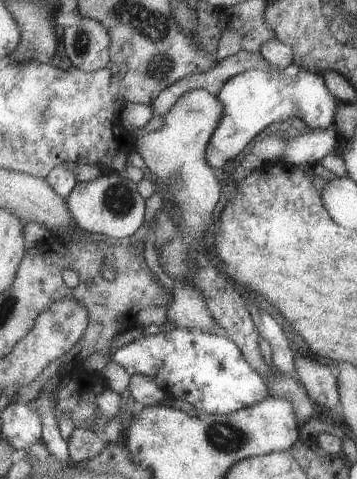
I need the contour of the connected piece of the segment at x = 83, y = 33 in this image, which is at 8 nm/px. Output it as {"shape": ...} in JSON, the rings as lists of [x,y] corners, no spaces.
{"shape":[[[88,17],[66,28],[64,50],[72,65],[86,72],[94,72],[111,65],[112,37],[108,29],[97,20]]]}

